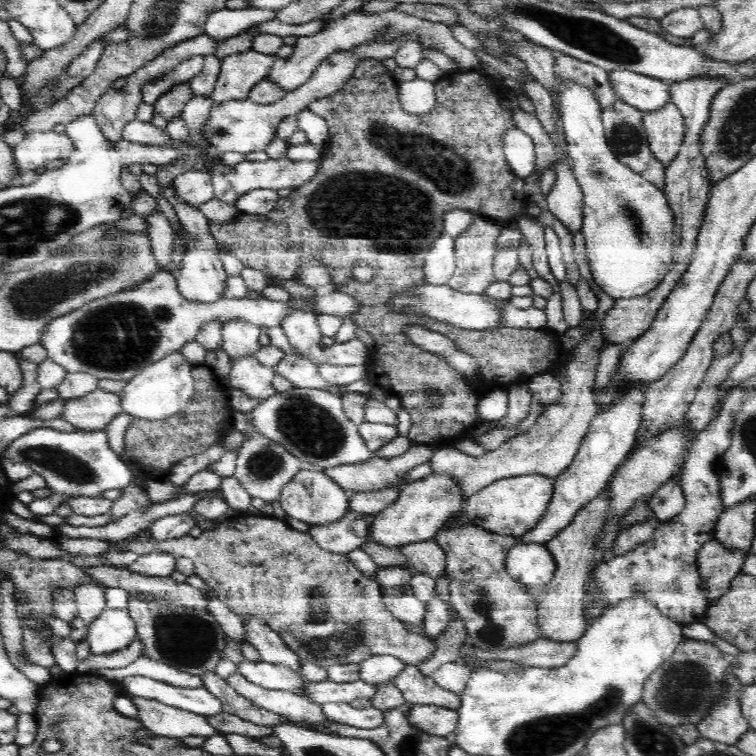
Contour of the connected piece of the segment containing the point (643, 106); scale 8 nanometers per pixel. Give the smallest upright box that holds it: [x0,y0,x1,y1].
[609,70,671,113]

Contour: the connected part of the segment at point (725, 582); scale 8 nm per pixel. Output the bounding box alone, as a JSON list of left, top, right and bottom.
[698,540,747,606]

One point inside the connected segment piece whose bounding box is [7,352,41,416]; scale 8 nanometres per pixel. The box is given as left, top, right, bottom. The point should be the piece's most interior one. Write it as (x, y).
(23, 402)

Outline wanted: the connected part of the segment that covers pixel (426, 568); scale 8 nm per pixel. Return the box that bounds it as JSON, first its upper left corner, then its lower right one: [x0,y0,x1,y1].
[399,539,446,579]

